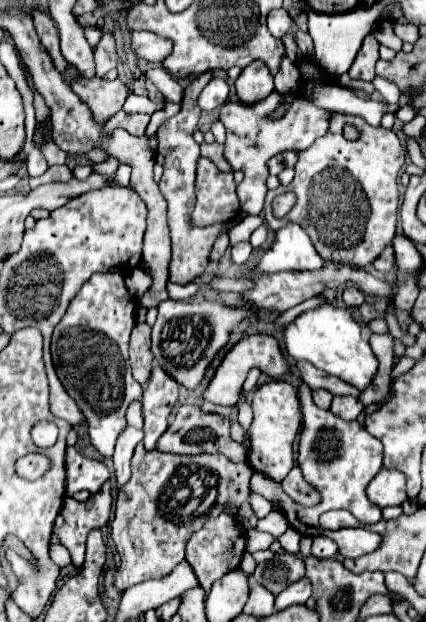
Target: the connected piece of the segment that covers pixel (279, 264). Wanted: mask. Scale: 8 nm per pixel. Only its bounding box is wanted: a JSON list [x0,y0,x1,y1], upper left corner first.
[244,224,324,278]

